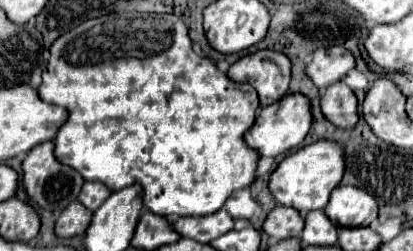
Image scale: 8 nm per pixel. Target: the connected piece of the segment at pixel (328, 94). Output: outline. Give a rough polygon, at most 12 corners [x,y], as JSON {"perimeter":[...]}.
{"perimeter":[[343,81],[321,97],[323,115],[341,129],[359,121],[357,95]]}

